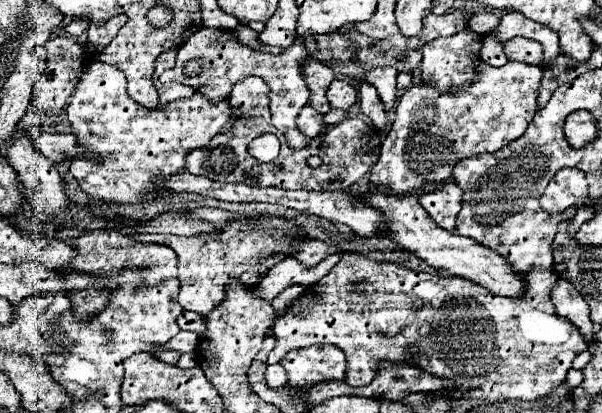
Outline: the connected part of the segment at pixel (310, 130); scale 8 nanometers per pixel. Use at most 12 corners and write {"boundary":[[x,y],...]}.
{"boundary":[[305,105],[296,124],[305,137],[313,139],[325,131],[319,115]]}

